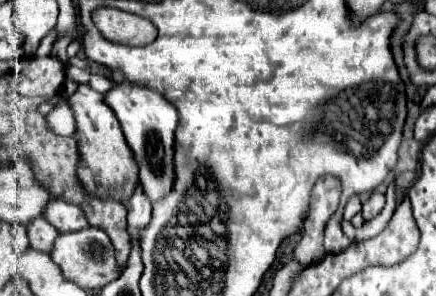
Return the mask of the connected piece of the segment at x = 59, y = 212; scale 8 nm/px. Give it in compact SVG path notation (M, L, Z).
M53 198L43 214L59 232L71 232L71 230L81 230L83 226L89 226L85 220L85 214L79 206L73 206L69 202L63 202L59 198Z

